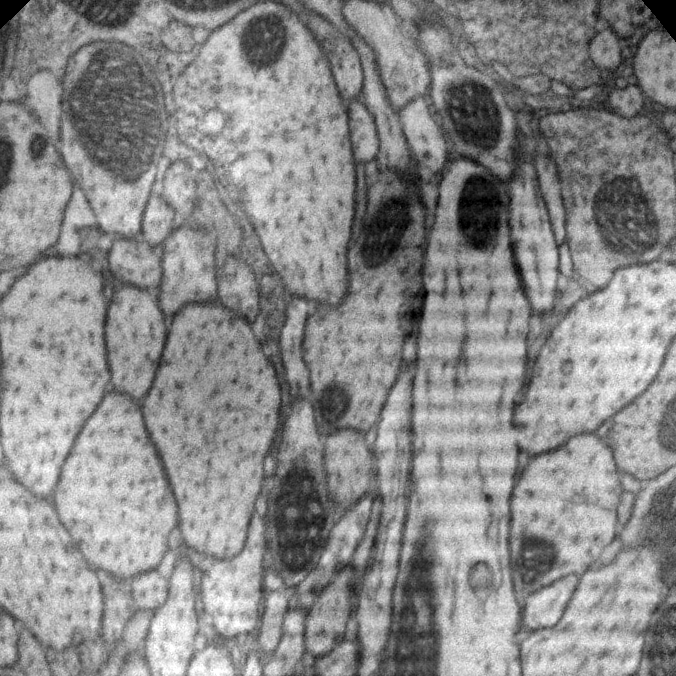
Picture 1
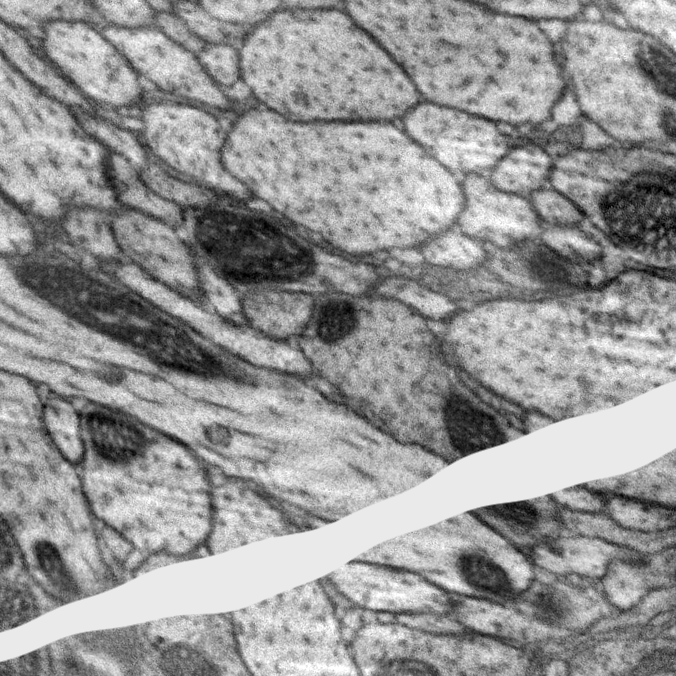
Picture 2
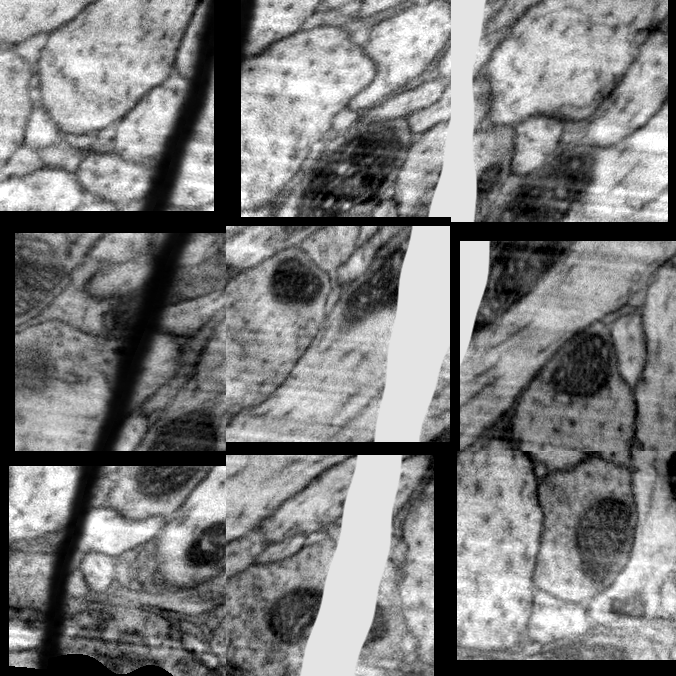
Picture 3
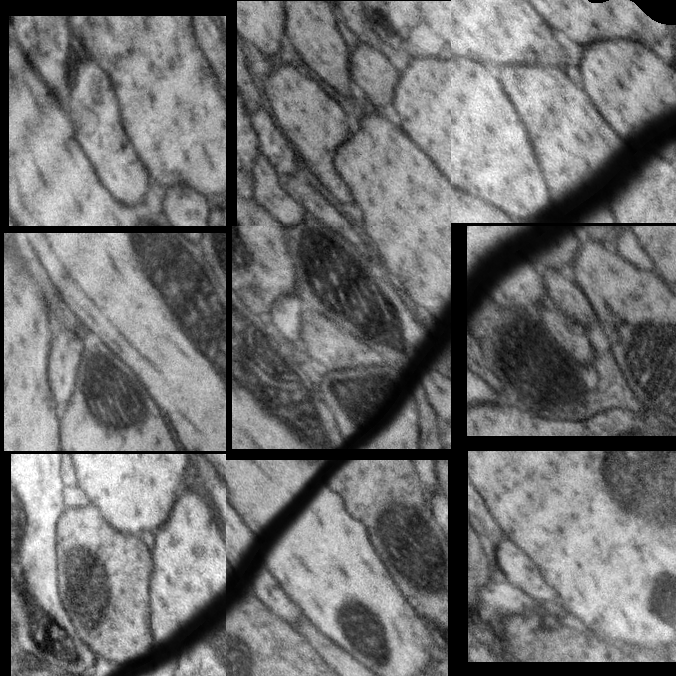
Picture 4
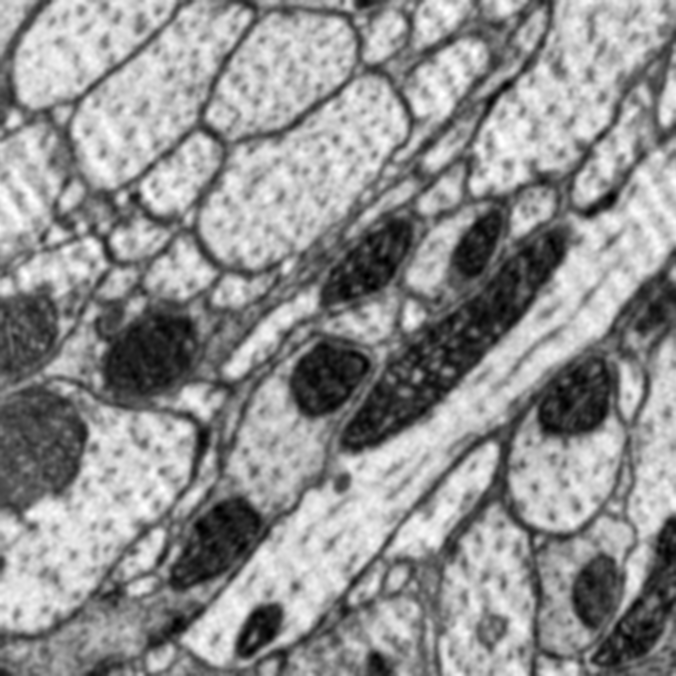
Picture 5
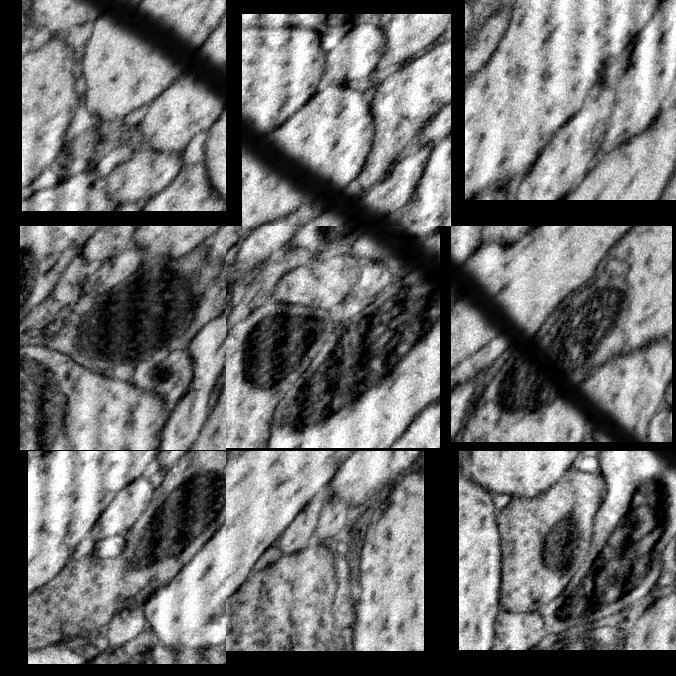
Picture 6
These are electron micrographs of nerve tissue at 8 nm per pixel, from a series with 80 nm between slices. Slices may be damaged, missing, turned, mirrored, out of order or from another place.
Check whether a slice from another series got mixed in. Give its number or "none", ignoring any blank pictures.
none

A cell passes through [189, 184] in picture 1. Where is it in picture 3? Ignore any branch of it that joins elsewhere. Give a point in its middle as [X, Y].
[119, 280]

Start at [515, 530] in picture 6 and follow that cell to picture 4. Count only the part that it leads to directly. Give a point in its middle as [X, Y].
[103, 573]

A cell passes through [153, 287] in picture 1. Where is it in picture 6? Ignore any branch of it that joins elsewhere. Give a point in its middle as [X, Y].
[142, 178]

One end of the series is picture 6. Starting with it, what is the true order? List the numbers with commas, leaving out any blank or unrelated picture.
6, 5, 4, 3, 2, 1

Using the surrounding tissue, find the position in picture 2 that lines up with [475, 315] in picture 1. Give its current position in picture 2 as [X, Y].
[356, 480]

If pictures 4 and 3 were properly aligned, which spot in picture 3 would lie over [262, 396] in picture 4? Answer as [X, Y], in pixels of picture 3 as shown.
[374, 319]

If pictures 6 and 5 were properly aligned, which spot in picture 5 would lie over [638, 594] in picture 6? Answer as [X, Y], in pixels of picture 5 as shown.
[671, 645]

